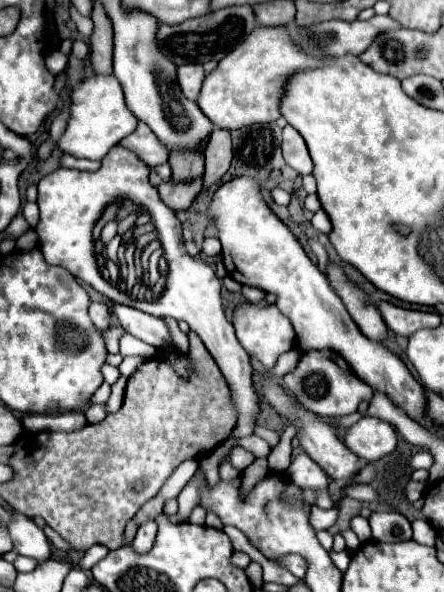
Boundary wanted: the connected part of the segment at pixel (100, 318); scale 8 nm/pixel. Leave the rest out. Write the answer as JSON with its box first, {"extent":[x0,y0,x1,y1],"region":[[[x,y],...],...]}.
{"extent":[89,303,111,331],"region":[[[91,303],[91,307],[89,307],[89,319],[93,321],[93,325],[99,331],[105,331],[111,325],[109,317],[111,317],[111,311],[109,311],[107,303]]]}

